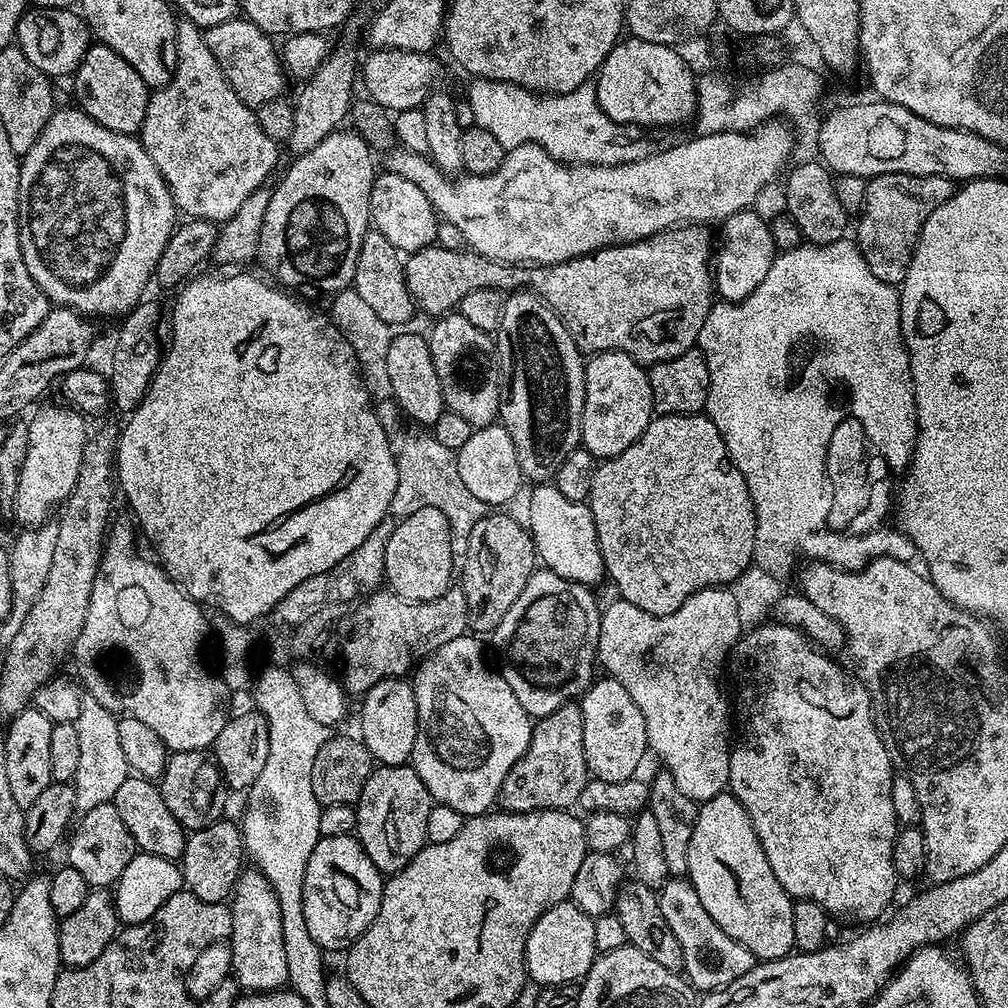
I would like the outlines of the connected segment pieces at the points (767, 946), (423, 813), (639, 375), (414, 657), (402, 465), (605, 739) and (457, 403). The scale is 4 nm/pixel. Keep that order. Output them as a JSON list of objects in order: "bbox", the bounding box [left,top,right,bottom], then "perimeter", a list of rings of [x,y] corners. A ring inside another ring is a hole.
[{"bbox":[686,791,796,961],"perimeter":[[[731,791],[720,792],[700,804],[694,834],[690,834],[686,876],[694,890],[698,890],[706,914],[710,914],[734,942],[742,942],[757,961],[777,960],[796,948],[794,901],[786,890],[782,890],[782,882],[774,878],[774,870],[770,870],[754,822]]]},{"bbox":[356,764,433,874],"perimeter":[[[386,764],[370,774],[356,803],[356,831],[360,845],[381,874],[401,872],[428,843],[426,822],[433,806],[430,790],[408,764]]]},{"bbox":[580,352,654,461],"perimeter":[[[597,352],[584,366],[584,409],[580,443],[601,461],[622,454],[654,419],[652,391],[645,365],[625,352]]]},{"bbox":[342,586,470,694],"perimeter":[[[460,586],[449,587],[438,598],[421,604],[406,601],[391,590],[377,591],[368,602],[368,617],[342,644],[342,683],[352,694],[367,692],[379,680],[403,677],[408,667],[419,665],[439,644],[465,635],[470,628],[466,594]]]},{"bbox":[388,431,482,550],"perimeter":[[[389,431],[388,441],[392,444],[392,453],[396,455],[396,465],[398,466],[398,490],[394,494],[391,515],[396,518],[403,518],[414,514],[423,508],[433,508],[442,510],[452,527],[452,539],[455,547],[460,550],[467,549],[468,539],[474,530],[474,526],[479,522],[482,515],[482,505],[478,498],[474,498],[467,490],[466,485],[459,477],[459,472],[454,463],[454,454],[442,442],[438,442],[435,436],[425,434],[425,436],[407,436],[404,432]]]},{"bbox":[579,679,649,782],"perimeter":[[[597,679],[579,701],[580,709],[582,710],[582,734],[584,735],[588,771],[595,779],[605,780],[606,782],[631,780],[639,773],[636,771],[639,770],[640,763],[644,760],[644,752],[646,754],[649,751],[646,721],[624,686],[614,679],[603,679]]]},{"bbox":[427,314,502,429],"perimeter":[[[445,314],[433,324],[436,325],[427,342],[434,358],[434,370],[438,370],[438,382],[442,382],[445,409],[466,418],[473,429],[497,423],[502,399],[502,377],[493,337],[478,330],[478,326],[470,326],[470,322],[458,314]]]}]

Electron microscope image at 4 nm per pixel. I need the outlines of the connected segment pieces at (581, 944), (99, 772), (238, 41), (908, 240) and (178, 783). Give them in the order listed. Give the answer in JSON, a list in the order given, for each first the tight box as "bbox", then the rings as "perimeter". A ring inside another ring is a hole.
[{"bbox":[524,902,598,986],"perimeter":[[[571,902],[563,904],[553,904],[540,915],[538,922],[530,930],[526,938],[526,950],[524,951],[524,966],[526,976],[529,981],[532,980],[536,986],[568,986],[571,980],[575,982],[583,981],[584,976],[590,970],[593,960],[598,953],[594,946],[594,919],[587,916],[583,910]]]},{"bbox":[74,695,130,814],"perimeter":[[[85,695],[82,710],[78,713],[75,722],[80,740],[80,760],[78,774],[74,781],[76,789],[76,811],[83,814],[94,810],[94,806],[107,804],[118,794],[118,786],[126,782],[130,769],[122,754],[122,745],[118,738],[118,716],[102,706],[91,695]]]},{"bbox":[203,18,286,106],"perimeter":[[[246,18],[227,20],[203,29],[203,34],[206,46],[210,46],[210,54],[214,54],[218,66],[222,66],[222,74],[226,74],[234,94],[238,94],[244,104],[259,106],[285,95],[286,73],[277,45],[275,48],[273,37],[254,26],[254,22]]]},{"bbox":[855,173,954,286],"perimeter":[[[888,173],[881,176],[873,176],[865,186],[865,202],[859,213],[860,225],[856,228],[855,243],[860,246],[862,258],[866,258],[866,266],[874,273],[874,278],[882,278],[882,282],[893,286],[904,283],[906,274],[910,270],[912,255],[916,249],[918,238],[922,234],[922,226],[926,226],[926,218],[942,202],[952,197],[954,191],[953,181],[945,176],[915,176],[914,174]]]},{"bbox":[158,751,225,830],"perimeter":[[[207,751],[172,752],[164,775],[158,781],[162,798],[166,798],[166,806],[170,806],[170,814],[178,818],[178,822],[186,830],[205,828],[215,824],[225,815],[224,792],[220,768],[215,759]]]}]

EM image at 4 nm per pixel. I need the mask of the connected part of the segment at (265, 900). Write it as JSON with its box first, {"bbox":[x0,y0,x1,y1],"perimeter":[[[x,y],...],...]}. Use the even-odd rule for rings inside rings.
{"bbox":[230,866,288,992],"perimeter":[[[248,866],[236,879],[230,897],[230,947],[232,970],[241,989],[274,992],[288,984],[286,942],[282,938],[282,910],[270,882],[255,866]]]}

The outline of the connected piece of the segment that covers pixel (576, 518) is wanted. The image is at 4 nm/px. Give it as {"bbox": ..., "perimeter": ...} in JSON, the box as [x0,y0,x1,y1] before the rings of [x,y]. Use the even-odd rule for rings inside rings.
{"bbox":[526,484,600,580],"perimeter":[[[554,484],[535,485],[531,514],[526,518],[539,561],[552,572],[567,580],[577,579],[582,560],[600,560],[600,547],[592,512],[587,503],[563,497]]]}

